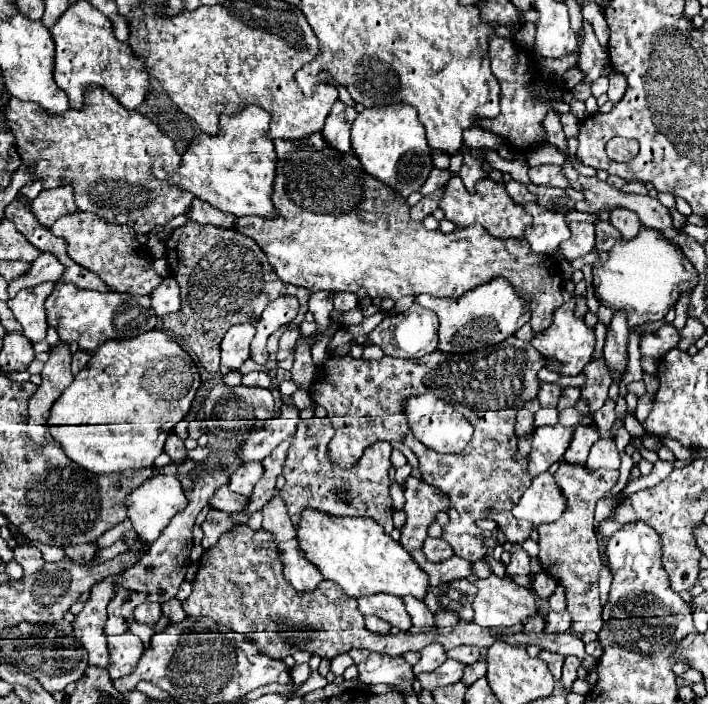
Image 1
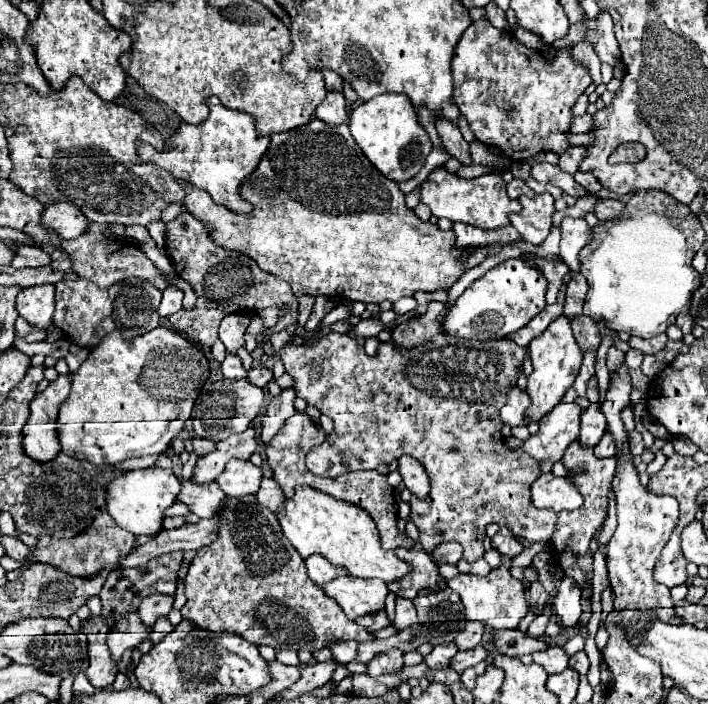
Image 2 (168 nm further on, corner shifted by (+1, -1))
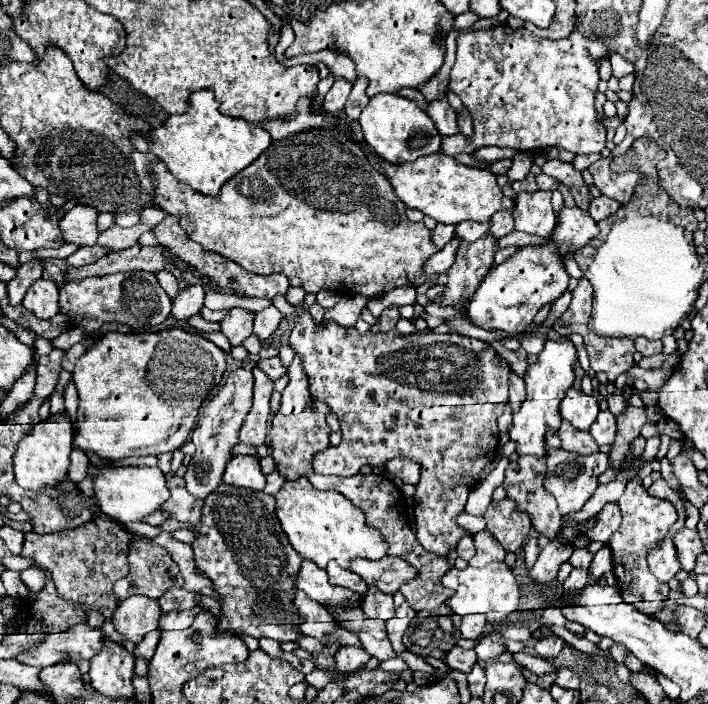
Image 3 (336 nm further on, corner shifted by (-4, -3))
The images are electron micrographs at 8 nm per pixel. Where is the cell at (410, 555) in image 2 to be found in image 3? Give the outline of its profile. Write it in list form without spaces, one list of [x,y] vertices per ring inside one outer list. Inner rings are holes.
[[[384,555],[378,561],[354,559],[350,563],[350,571],[360,575],[366,585],[376,585],[384,593],[396,593],[402,583],[416,577],[416,569],[412,569],[412,565],[400,557],[390,555]]]

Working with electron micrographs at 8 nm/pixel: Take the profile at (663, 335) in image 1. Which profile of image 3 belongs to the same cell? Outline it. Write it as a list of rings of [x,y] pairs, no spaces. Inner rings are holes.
[[[638,337],[634,343],[642,355],[656,355],[662,351],[662,341],[648,341],[646,337]]]

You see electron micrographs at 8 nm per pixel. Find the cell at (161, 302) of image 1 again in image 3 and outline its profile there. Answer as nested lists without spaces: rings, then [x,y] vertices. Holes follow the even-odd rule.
[[[190,285],[172,301],[172,317],[180,321],[188,321],[192,315],[198,315],[204,305],[204,287]]]

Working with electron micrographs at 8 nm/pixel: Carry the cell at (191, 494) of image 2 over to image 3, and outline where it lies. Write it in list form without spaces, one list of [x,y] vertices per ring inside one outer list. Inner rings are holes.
[[[172,475],[168,479],[168,489],[170,489],[170,499],[160,505],[162,511],[170,515],[170,519],[176,521],[200,521],[200,505],[202,501],[196,501],[186,489],[184,489],[184,479],[178,475]]]

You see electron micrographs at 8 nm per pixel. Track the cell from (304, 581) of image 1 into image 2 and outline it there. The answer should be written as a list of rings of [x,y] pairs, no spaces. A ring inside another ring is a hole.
[[[311,555],[305,559],[305,567],[307,567],[307,575],[309,579],[323,587],[325,583],[333,581],[335,577],[341,577],[341,575],[347,575],[343,571],[343,567],[331,567],[331,563],[327,563],[327,559],[323,559],[321,555]]]

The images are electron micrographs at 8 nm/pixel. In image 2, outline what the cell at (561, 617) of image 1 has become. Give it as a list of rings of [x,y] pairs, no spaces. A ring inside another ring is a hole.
[[[563,577],[559,593],[553,603],[553,613],[559,617],[561,627],[575,627],[581,617],[581,591],[571,583],[571,579]]]

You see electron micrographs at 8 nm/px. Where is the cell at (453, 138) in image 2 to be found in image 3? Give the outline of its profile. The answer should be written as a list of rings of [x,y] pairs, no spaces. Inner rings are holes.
[[[440,97],[440,99],[434,99],[428,103],[426,107],[426,113],[434,119],[440,135],[452,135],[452,133],[458,133],[458,123],[456,123],[456,111],[450,107],[450,103],[446,101],[446,97]]]

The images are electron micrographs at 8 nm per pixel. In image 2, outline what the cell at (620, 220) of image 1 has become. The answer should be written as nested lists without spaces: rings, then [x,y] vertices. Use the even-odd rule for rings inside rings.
[[[603,199],[601,203],[597,203],[595,207],[595,215],[599,221],[609,221],[609,219],[617,219],[623,213],[625,205],[621,201],[615,199]]]

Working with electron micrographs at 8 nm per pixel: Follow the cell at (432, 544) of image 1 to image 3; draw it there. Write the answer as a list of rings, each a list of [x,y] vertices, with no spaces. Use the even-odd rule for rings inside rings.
[[[464,535],[460,541],[458,541],[458,545],[456,545],[456,551],[458,551],[458,555],[462,557],[462,559],[470,559],[470,557],[474,557],[474,553],[476,553],[476,549],[474,549],[474,537],[472,535]]]

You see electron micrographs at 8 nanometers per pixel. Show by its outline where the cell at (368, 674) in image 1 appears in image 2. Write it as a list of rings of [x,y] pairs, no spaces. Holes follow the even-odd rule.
[[[391,649],[387,653],[381,653],[374,657],[367,664],[367,673],[371,677],[378,677],[382,674],[399,673],[403,667],[403,651]]]

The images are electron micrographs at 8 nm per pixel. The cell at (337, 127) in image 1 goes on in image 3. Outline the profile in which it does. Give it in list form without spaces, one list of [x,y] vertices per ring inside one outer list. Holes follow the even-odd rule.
[[[338,77],[334,81],[334,85],[332,85],[332,89],[324,97],[324,111],[328,111],[328,113],[342,111],[344,103],[346,103],[346,99],[350,95],[350,89],[352,89],[352,83],[342,79],[342,77]]]

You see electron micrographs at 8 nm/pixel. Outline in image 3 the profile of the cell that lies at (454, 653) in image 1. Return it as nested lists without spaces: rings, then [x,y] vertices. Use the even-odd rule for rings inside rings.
[[[472,613],[472,615],[464,615],[462,617],[462,625],[460,625],[460,633],[462,639],[476,639],[482,629],[486,625],[486,617],[480,613]]]

